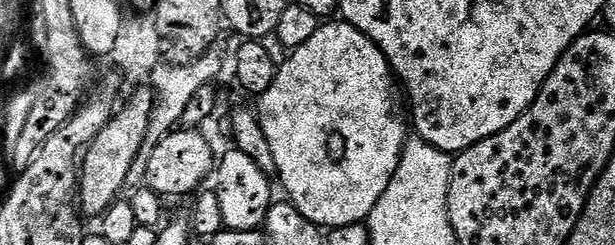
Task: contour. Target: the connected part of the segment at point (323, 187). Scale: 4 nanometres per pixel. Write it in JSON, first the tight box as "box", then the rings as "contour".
{"box":[255,22,409,229],"contour":[[[324,22],[317,29],[317,33],[313,33],[313,37],[309,37],[309,41],[305,41],[305,45],[294,48],[288,54],[286,61],[279,64],[279,72],[273,85],[269,85],[269,89],[264,95],[258,96],[256,102],[258,105],[255,105],[261,129],[267,135],[276,161],[277,179],[283,182],[283,187],[287,190],[286,198],[302,215],[309,217],[309,221],[313,221],[321,229],[334,229],[370,220],[371,211],[377,205],[377,201],[381,201],[381,193],[385,193],[385,189],[389,189],[389,181],[393,181],[393,173],[397,173],[399,158],[403,155],[403,146],[407,144],[409,138],[409,132],[407,132],[407,127],[409,131],[409,115],[405,110],[405,99],[401,94],[400,84],[392,72],[391,64],[368,35],[361,33],[352,23],[338,22]]]}

